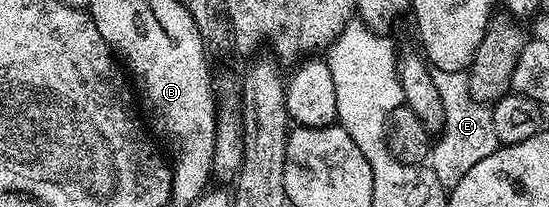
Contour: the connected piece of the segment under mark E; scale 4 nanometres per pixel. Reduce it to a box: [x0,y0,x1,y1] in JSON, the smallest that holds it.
[430,68,499,189]

